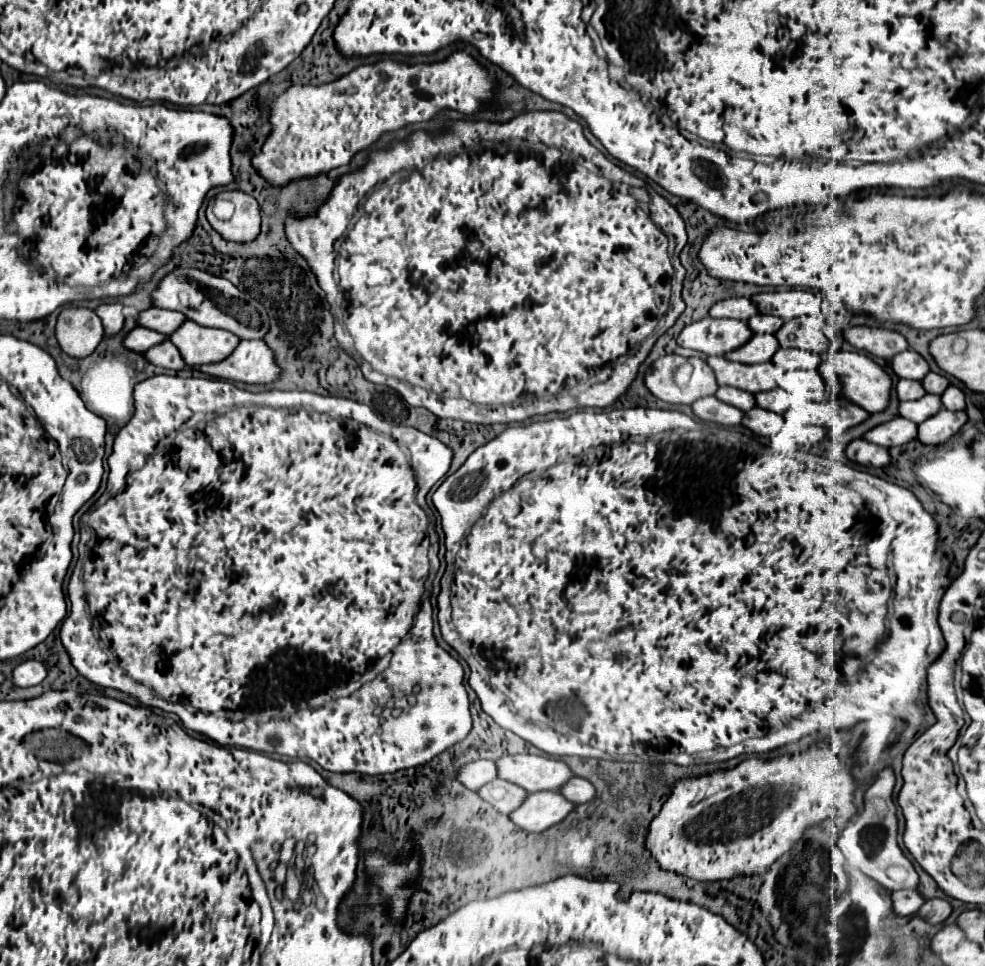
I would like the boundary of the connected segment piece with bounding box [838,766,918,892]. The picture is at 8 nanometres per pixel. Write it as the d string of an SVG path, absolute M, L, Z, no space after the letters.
M890 766L878 772L874 784L864 792L864 810L842 830L840 834L840 850L844 852L846 860L882 884L886 890L906 890L918 886L918 874L914 864L904 856L898 846L898 818L896 806L892 802L892 788L894 788L894 772Z

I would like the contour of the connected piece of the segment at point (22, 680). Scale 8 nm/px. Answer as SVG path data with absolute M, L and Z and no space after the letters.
M26 660L22 664L18 664L12 672L14 684L20 688L28 688L28 686L36 686L40 684L44 678L48 676L48 668L38 662L38 660Z

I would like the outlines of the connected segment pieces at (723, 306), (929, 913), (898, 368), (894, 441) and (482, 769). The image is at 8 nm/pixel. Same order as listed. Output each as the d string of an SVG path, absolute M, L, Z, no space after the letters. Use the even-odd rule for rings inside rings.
M728 298L722 302L716 302L710 310L712 318L738 318L748 320L756 314L756 304L750 298Z
M932 898L918 910L918 916L926 918L932 924L942 924L950 914L952 914L952 904L944 898Z
M914 350L900 352L892 358L892 368L900 378L912 378L912 380L922 380L928 374L928 362Z
M894 418L890 422L884 422L876 428L872 428L868 434L864 434L864 438L872 444L880 444L880 446L886 446L886 448L892 448L892 446L900 446L900 444L906 444L910 440L916 438L916 430L918 430L918 424L908 420L908 418Z
M478 760L472 764L466 764L458 772L458 780L468 786L470 790L480 790L480 786L496 780L496 764L492 760Z

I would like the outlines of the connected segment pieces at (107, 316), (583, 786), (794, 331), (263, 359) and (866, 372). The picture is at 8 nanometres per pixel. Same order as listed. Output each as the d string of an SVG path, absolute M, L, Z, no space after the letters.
M104 304L104 306L98 306L96 314L100 316L100 320L104 324L104 334L106 336L116 336L124 328L122 304Z
M572 778L560 792L574 804L586 804L596 796L596 788L586 778Z
M814 316L792 318L792 322L786 322L776 332L776 338L782 348L802 348L822 354L828 346L828 338L822 332L822 328L824 328L822 318L814 318Z
M242 340L230 358L218 364L200 366L198 370L244 384L272 384L282 374L280 366L276 366L274 352L264 340Z
M842 350L830 354L830 356L824 360L822 368L820 368L820 374L824 376L824 380L826 380L828 384L832 382L832 372L836 372L838 378L840 378L840 382L844 384L844 392L842 392L842 394L844 394L848 400L852 400L854 404L862 406L862 408L868 410L870 414L882 412L882 410L888 408L890 392L892 392L892 378L890 378L890 374L888 374L882 366L878 366L878 364L876 364L872 358L868 358L866 354L862 354L862 352L842 352Z

